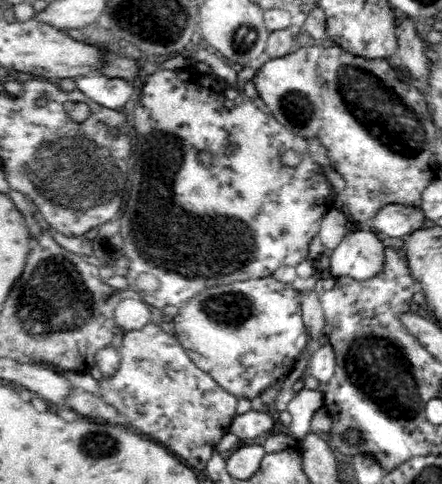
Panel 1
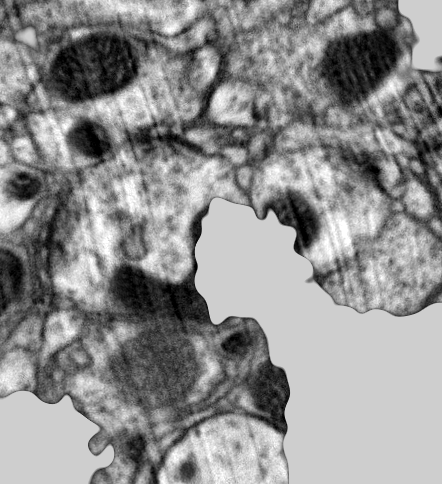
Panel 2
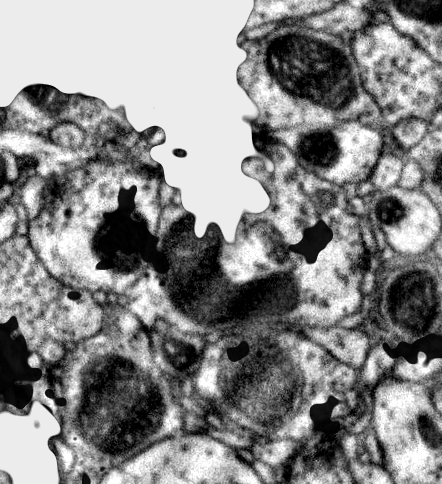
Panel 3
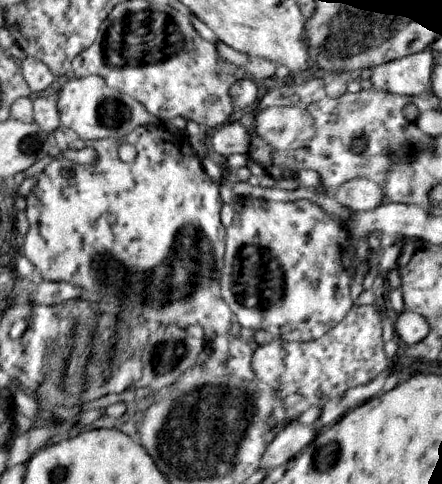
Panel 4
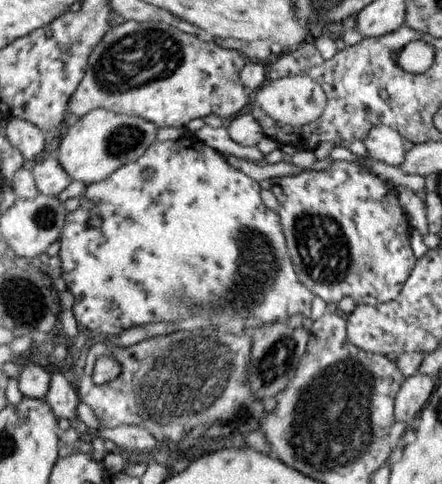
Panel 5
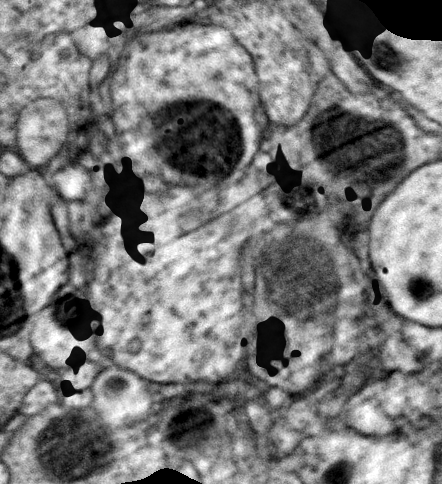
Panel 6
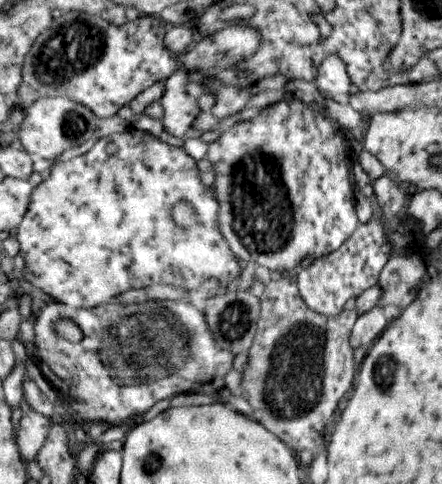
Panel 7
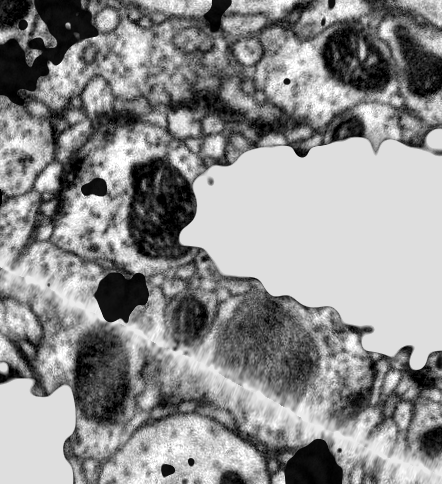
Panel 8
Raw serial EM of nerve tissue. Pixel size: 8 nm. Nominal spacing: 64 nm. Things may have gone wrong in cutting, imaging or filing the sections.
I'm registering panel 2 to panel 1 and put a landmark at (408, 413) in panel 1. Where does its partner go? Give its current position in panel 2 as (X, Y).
(388, 48)

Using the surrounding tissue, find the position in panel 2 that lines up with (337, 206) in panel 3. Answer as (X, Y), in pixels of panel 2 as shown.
(79, 187)

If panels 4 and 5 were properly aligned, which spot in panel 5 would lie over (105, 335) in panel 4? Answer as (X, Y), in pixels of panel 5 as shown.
(191, 362)

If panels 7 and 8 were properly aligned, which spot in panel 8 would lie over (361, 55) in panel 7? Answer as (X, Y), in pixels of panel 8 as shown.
(69, 70)

